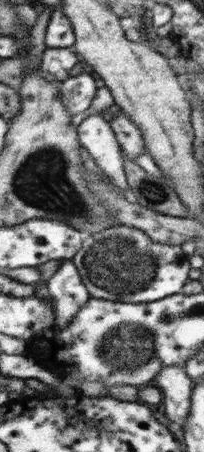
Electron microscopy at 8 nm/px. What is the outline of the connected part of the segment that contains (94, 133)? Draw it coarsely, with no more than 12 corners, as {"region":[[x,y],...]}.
{"region":[[89,115],[82,148],[116,187],[129,194],[123,151],[111,123]]}

